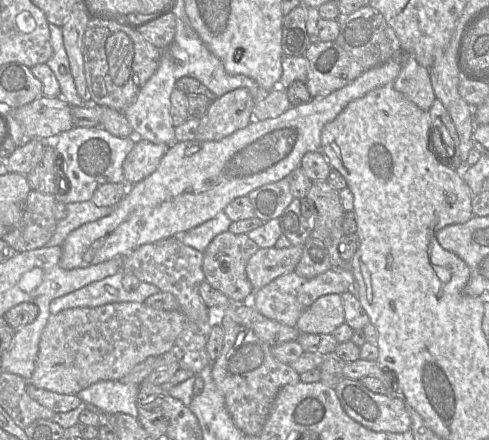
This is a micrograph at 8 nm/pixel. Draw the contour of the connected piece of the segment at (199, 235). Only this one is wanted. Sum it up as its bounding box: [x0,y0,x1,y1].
[179,211,231,253]

